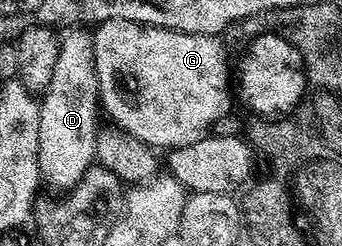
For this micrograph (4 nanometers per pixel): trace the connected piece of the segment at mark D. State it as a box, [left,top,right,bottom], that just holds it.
[38,26,100,190]

